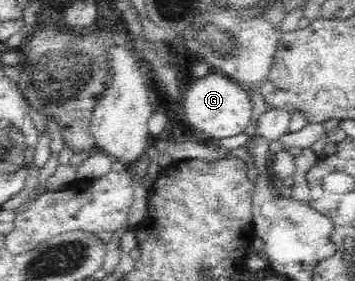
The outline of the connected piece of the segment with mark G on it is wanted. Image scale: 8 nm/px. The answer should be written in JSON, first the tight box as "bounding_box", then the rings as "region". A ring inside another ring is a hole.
{"bounding_box":[184,71,252,140],"region":[[[216,71],[194,81],[184,97],[186,121],[204,138],[220,140],[251,131],[252,99],[249,89]]]}

